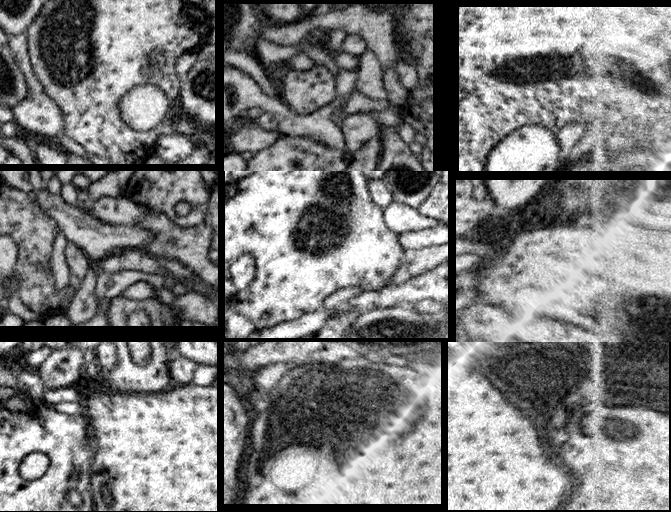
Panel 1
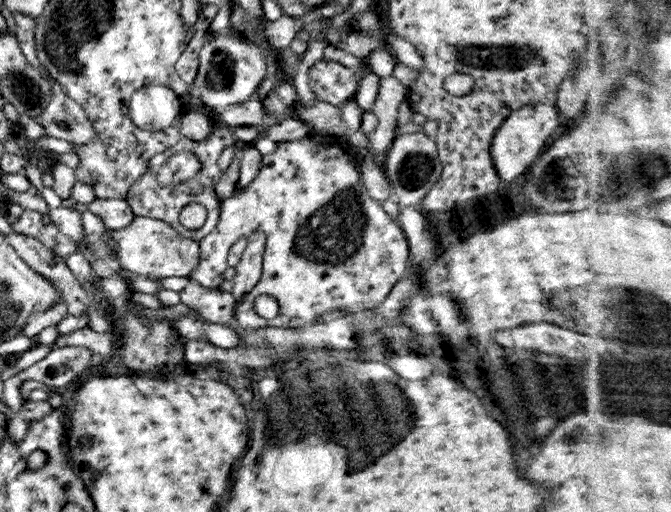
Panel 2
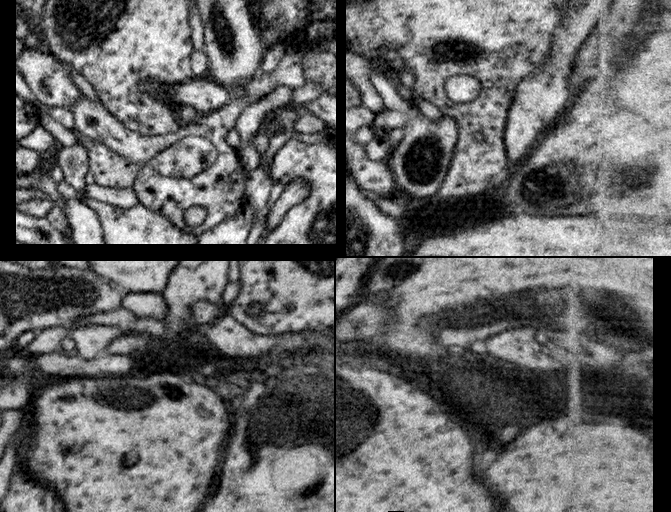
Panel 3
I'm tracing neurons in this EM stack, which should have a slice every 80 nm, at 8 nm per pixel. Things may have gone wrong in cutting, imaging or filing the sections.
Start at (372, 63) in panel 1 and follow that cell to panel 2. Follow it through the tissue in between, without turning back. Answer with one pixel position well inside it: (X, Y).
(391, 93)

